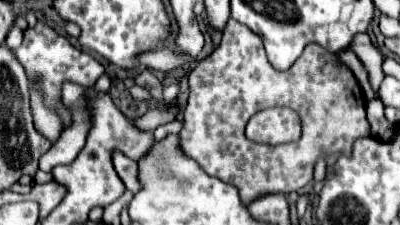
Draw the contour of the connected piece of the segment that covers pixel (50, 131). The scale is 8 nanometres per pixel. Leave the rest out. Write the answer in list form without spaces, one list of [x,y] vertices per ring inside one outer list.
[[[30,84],[30,96],[32,96],[32,116],[34,116],[36,128],[38,128],[48,140],[56,142],[58,136],[60,136],[60,132],[64,130],[62,120],[60,120],[56,114],[52,114],[52,112],[48,112],[48,110],[44,108],[42,96],[40,96],[38,88],[36,88],[36,84]]]

